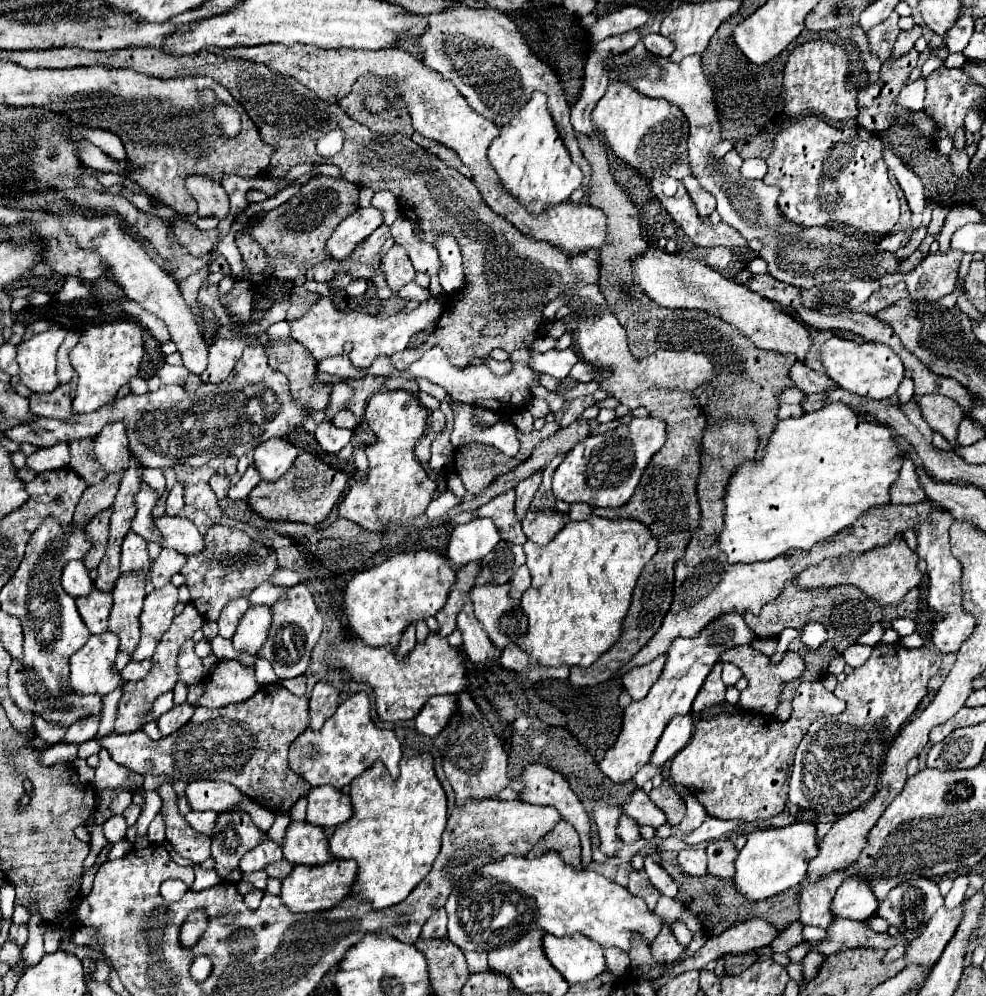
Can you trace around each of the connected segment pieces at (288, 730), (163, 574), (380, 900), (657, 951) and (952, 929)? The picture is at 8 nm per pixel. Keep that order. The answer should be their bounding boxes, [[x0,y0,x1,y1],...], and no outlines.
[[100,684,310,814],[150,548,188,588],[330,754,446,910],[650,926,686,962],[906,904,964,964]]

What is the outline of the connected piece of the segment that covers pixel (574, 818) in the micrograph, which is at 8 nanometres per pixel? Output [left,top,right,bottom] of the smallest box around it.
[520,764,592,868]

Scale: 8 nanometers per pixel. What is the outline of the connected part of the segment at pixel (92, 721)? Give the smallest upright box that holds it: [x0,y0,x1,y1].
[64,716,100,744]

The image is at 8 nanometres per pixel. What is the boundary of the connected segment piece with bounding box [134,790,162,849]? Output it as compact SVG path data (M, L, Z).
M142 790L139 792L145 798L145 807L137 820L137 834L134 843L135 848L146 848L150 845L147 840L148 827L162 807L162 801L156 791Z

